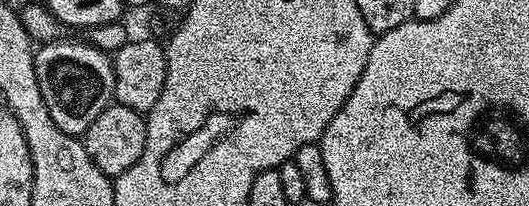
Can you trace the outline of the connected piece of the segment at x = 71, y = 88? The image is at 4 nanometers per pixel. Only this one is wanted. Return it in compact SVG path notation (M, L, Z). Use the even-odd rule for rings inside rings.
M52 39L35 48L36 60L34 73L38 73L38 89L42 89L42 101L46 101L46 109L50 109L50 117L54 117L54 125L66 133L80 137L84 131L113 102L114 69L112 55L92 43L79 43L76 39Z

